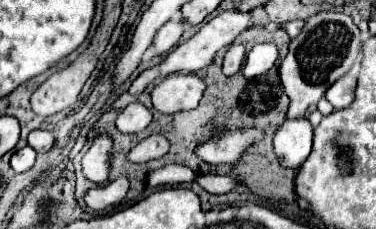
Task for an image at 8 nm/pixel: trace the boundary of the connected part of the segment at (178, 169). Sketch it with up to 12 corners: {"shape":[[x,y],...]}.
{"shape":[[170,164],[148,175],[150,187],[179,185],[195,180],[195,173]]}

